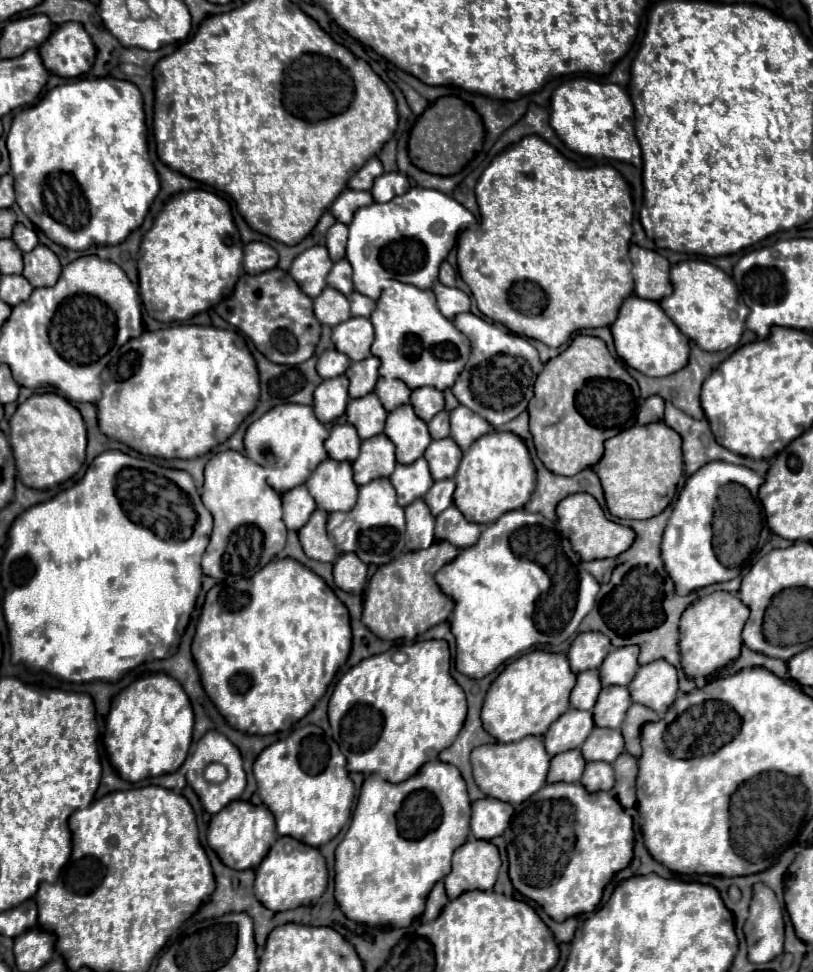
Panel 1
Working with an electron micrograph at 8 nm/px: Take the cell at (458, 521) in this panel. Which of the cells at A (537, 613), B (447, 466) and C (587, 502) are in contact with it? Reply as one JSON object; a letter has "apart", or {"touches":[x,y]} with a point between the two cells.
{"A":{"touches":[476,540]},"B":"apart","C":"apart"}

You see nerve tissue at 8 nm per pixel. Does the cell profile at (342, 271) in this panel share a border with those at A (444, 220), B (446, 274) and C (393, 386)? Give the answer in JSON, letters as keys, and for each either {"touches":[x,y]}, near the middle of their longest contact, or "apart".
{"A":{"touches":[349,262]},"B":"apart","C":"apart"}

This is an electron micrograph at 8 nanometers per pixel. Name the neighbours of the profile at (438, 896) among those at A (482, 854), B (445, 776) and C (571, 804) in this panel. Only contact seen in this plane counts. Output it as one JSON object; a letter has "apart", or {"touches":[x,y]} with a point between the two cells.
{"A":{"touches":[445,889]},"B":{"touches":[427,897]},"C":"apart"}

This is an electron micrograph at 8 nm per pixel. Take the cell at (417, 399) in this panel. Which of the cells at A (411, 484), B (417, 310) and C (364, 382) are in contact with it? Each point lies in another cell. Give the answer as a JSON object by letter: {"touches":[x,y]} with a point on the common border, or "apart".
{"A":"apart","B":{"touches":[429,386]},"C":"apart"}

